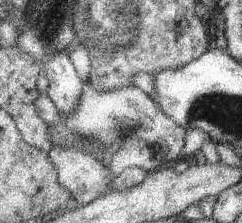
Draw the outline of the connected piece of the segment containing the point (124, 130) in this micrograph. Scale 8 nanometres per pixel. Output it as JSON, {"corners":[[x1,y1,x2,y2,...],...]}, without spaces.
{"corners":[[85,83,83,85,83,95,81,101,77,105,77,111,73,115,69,115,64,120,64,124,81,137,89,137,101,143,103,149,103,157,99,159,101,163,105,163,113,177,119,177,123,171,129,168,139,167,151,173,161,168,173,166,185,156,186,149,186,129,175,123,163,109,161,105,155,101,155,98,149,97,145,91,141,91,139,87,127,85,121,89,111,89,111,91,99,91,93,83]]}

